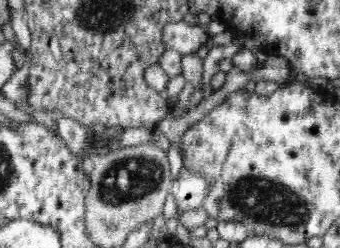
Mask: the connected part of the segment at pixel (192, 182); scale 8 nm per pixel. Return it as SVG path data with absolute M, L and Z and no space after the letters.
M188 168L180 169L178 178L172 184L171 193L176 199L178 209L194 210L204 207L211 186L208 181Z

